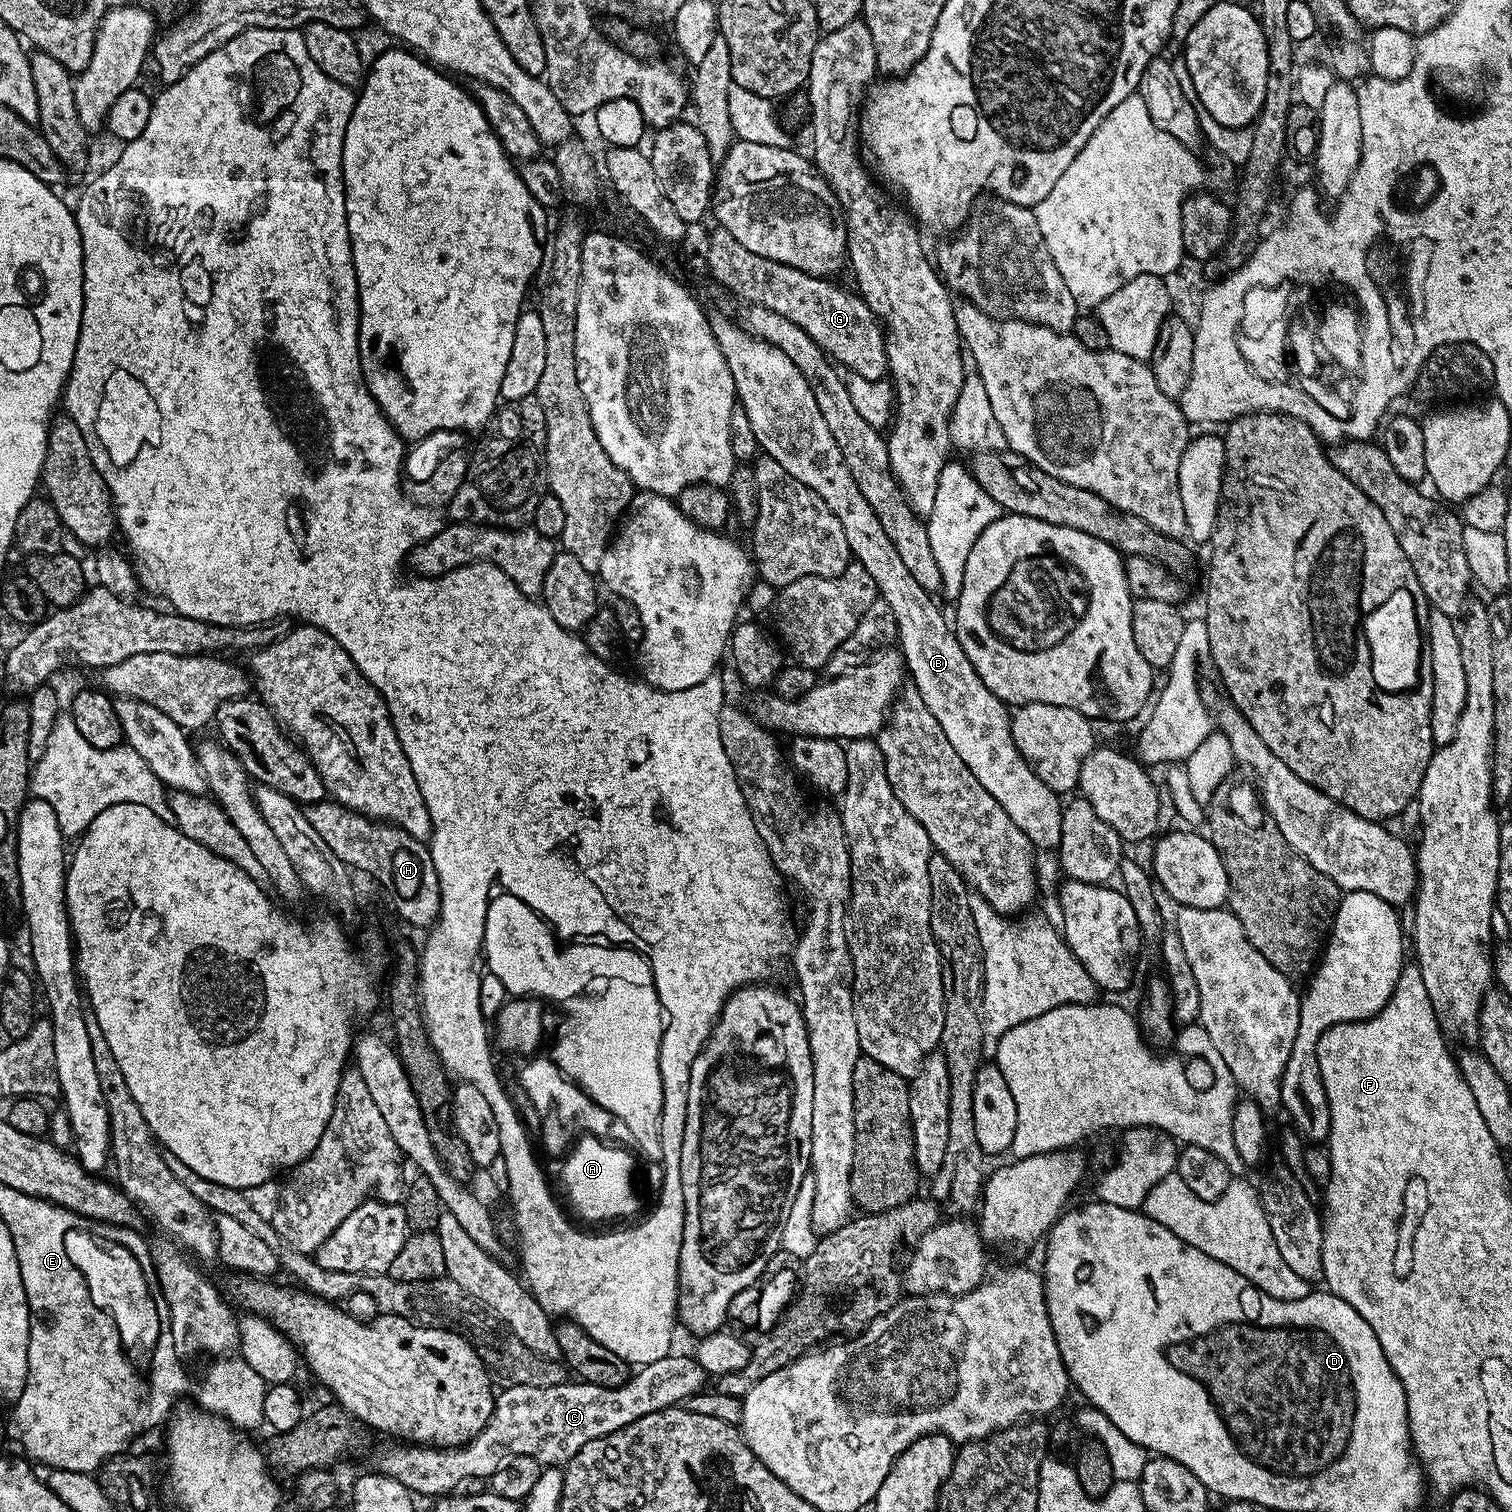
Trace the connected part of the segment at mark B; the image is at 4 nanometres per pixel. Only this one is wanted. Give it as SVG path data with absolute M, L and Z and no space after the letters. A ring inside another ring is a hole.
M712 316L710 323L712 333L722 350L722 358L730 366L730 374L734 378L736 387L736 398L738 403L746 410L746 418L750 418L750 426L754 430L754 438L758 438L763 455L774 458L778 465L792 475L793 478L805 483L826 502L827 506L834 512L839 522L842 522L845 542L849 553L865 568L870 574L870 578L876 584L879 595L894 610L896 618L896 635L898 637L898 651L904 657L904 666L909 677L914 679L914 686L926 702L926 710L938 718L942 726L942 734L946 734L946 739L950 741L950 746L954 746L954 751L958 753L958 758L970 766L970 774L986 786L988 793L994 797L994 802L1010 814L1010 822L1030 838L1030 842L1037 849L1060 847L1060 827L1062 826L1062 800L1057 793L1050 790L1038 778L1038 774L1032 768L1031 764L1025 760L1024 755L1020 753L1020 747L1014 742L1012 737L1012 716L1010 715L1009 705L1003 700L999 700L996 695L978 678L970 658L966 658L966 650L958 642L953 625L946 617L940 613L939 608L932 602L933 593L922 590L918 582L914 582L914 577L910 575L910 570L906 570L906 565L902 562L898 550L894 550L894 542L886 538L886 530L882 530L882 522L878 522L878 514L870 510L870 502L862 498L862 490L858 490L858 482L854 482L854 474L846 470L846 462L842 458L842 450L838 450L838 442L834 442L834 434L826 427L826 418L822 418L822 410L818 410L818 402L814 398L814 390L810 390L810 382L786 358L786 354L776 345L766 342L762 338L753 336L747 328L739 323L733 322L726 316Z

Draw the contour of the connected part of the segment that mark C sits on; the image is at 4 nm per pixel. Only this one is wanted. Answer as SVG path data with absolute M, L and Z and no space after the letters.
M671 1352L663 1356L657 1362L641 1365L624 1383L618 1388L606 1386L594 1386L583 1382L565 1382L554 1386L522 1386L521 1384L508 1384L504 1389L496 1392L496 1405L486 1422L486 1426L473 1440L458 1448L438 1448L435 1446L407 1446L397 1444L390 1447L386 1444L372 1456L371 1466L377 1473L397 1479L402 1486L420 1496L432 1496L440 1498L445 1494L452 1494L459 1484L464 1484L468 1476L472 1480L483 1481L493 1476L498 1466L508 1456L525 1456L534 1458L541 1466L566 1466L594 1438L602 1438L614 1430L624 1429L631 1422L646 1414L658 1413L662 1409L677 1407L694 1393L703 1391L708 1382L707 1372L702 1368L693 1355L678 1354Z

